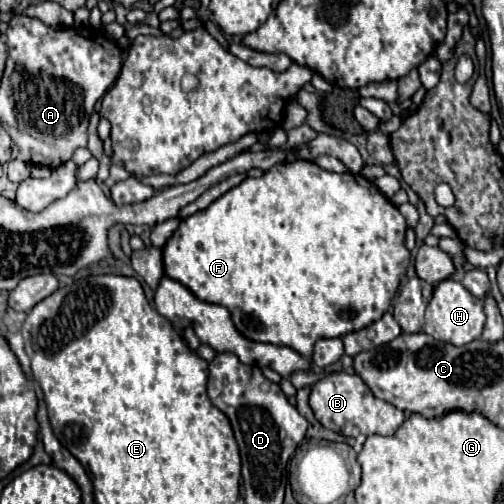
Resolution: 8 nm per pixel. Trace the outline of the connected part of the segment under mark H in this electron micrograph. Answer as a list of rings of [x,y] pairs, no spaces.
[[[448,278],[448,280],[442,280],[434,288],[434,296],[426,308],[424,332],[436,340],[442,340],[442,342],[448,342],[454,346],[464,346],[482,336],[484,322],[486,322],[486,314],[484,314],[482,300],[472,296],[460,282]]]

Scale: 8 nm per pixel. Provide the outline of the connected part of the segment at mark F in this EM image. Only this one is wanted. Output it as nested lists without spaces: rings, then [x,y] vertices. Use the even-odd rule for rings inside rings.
[[[296,160],[294,164],[276,164],[264,176],[260,178],[246,178],[232,190],[228,190],[224,196],[214,200],[206,210],[200,210],[184,220],[180,220],[178,230],[172,234],[172,238],[166,242],[162,248],[162,260],[164,260],[164,274],[182,286],[186,286],[196,298],[202,302],[210,304],[220,304],[228,308],[232,322],[236,330],[254,342],[266,342],[266,344],[276,344],[276,346],[288,346],[302,354],[304,358],[312,356],[314,342],[320,338],[338,338],[346,336],[350,332],[362,330],[364,326],[380,320],[386,310],[392,304],[392,298],[400,286],[402,276],[406,274],[408,262],[410,262],[410,252],[404,246],[404,232],[406,232],[406,220],[398,212],[398,208],[362,174],[334,174],[318,168],[316,164],[308,160]]]

